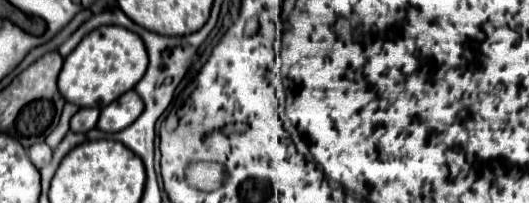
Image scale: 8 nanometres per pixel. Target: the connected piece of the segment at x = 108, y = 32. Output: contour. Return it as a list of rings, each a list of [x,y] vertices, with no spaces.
[[[105,25],[83,37],[83,41],[65,59],[65,65],[59,73],[59,89],[69,103],[103,109],[121,97],[121,93],[137,85],[137,81],[145,75],[147,63],[149,57],[139,35],[125,27]]]

